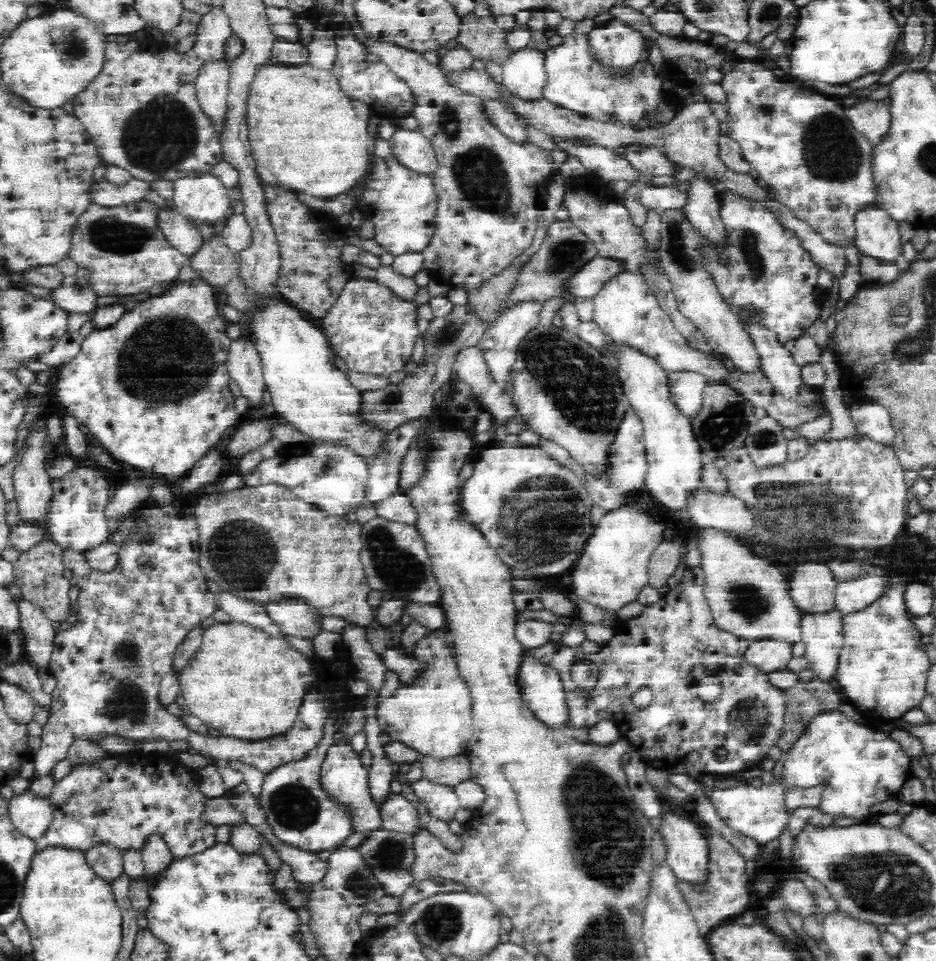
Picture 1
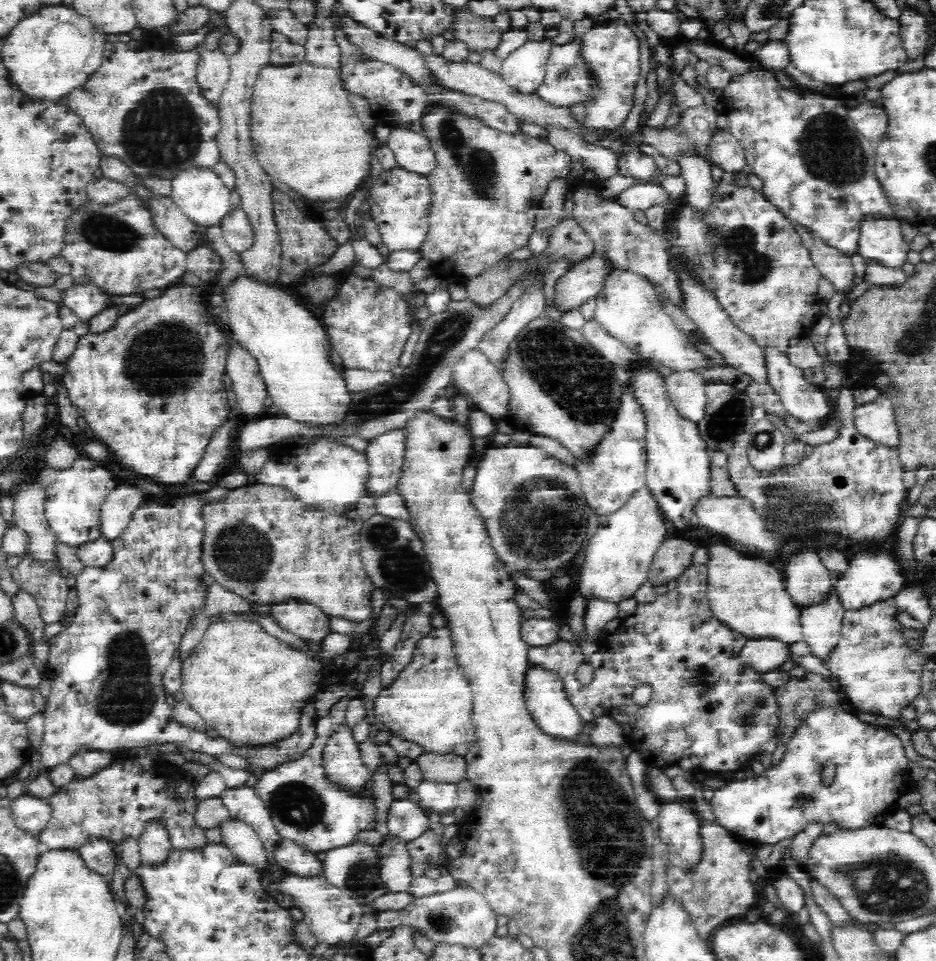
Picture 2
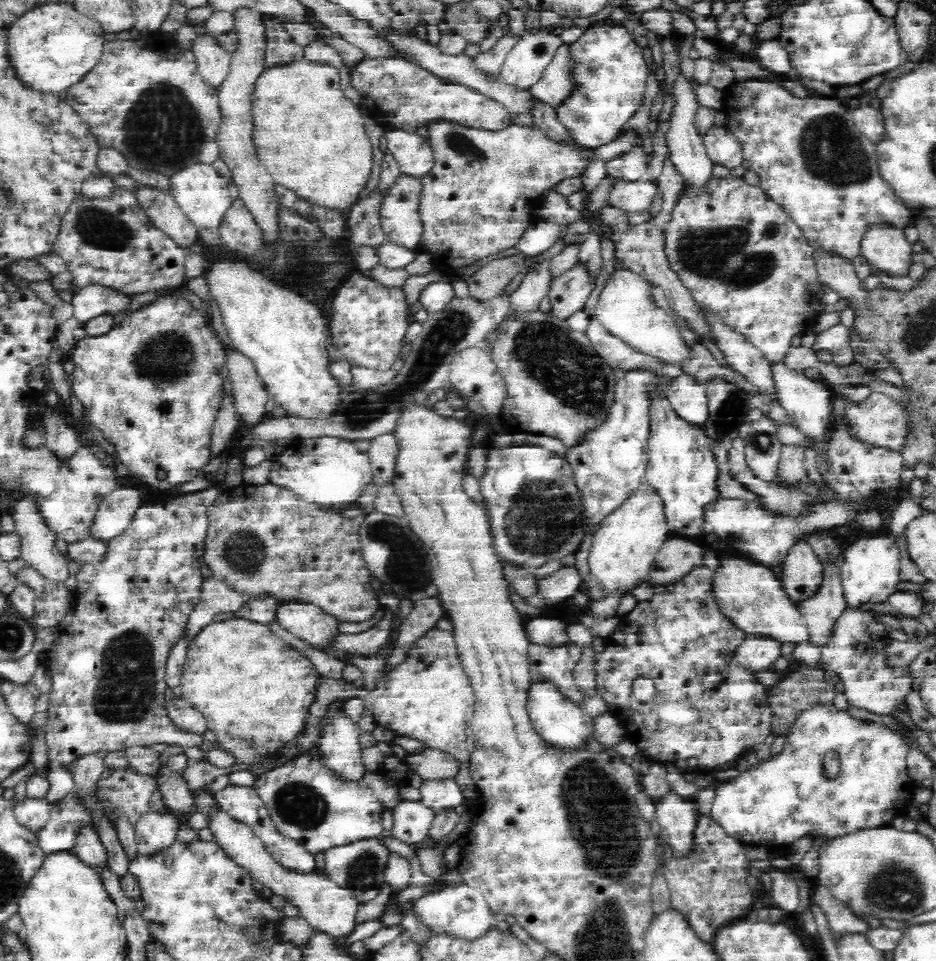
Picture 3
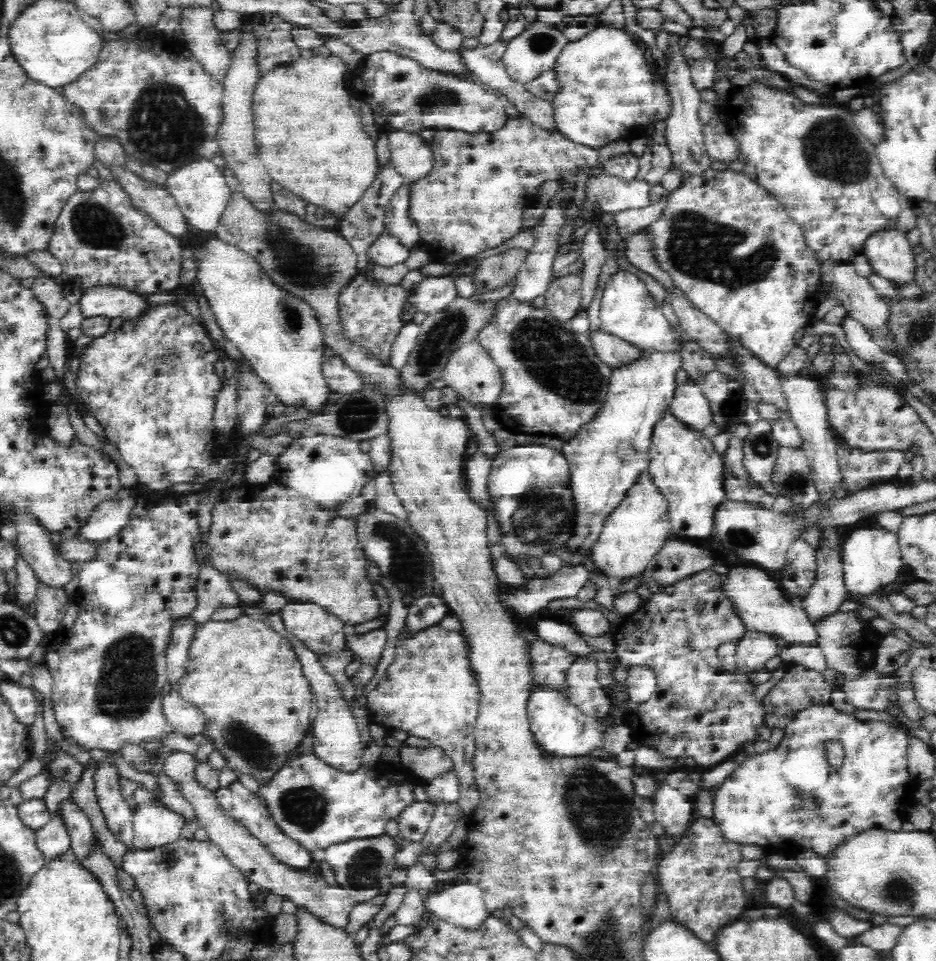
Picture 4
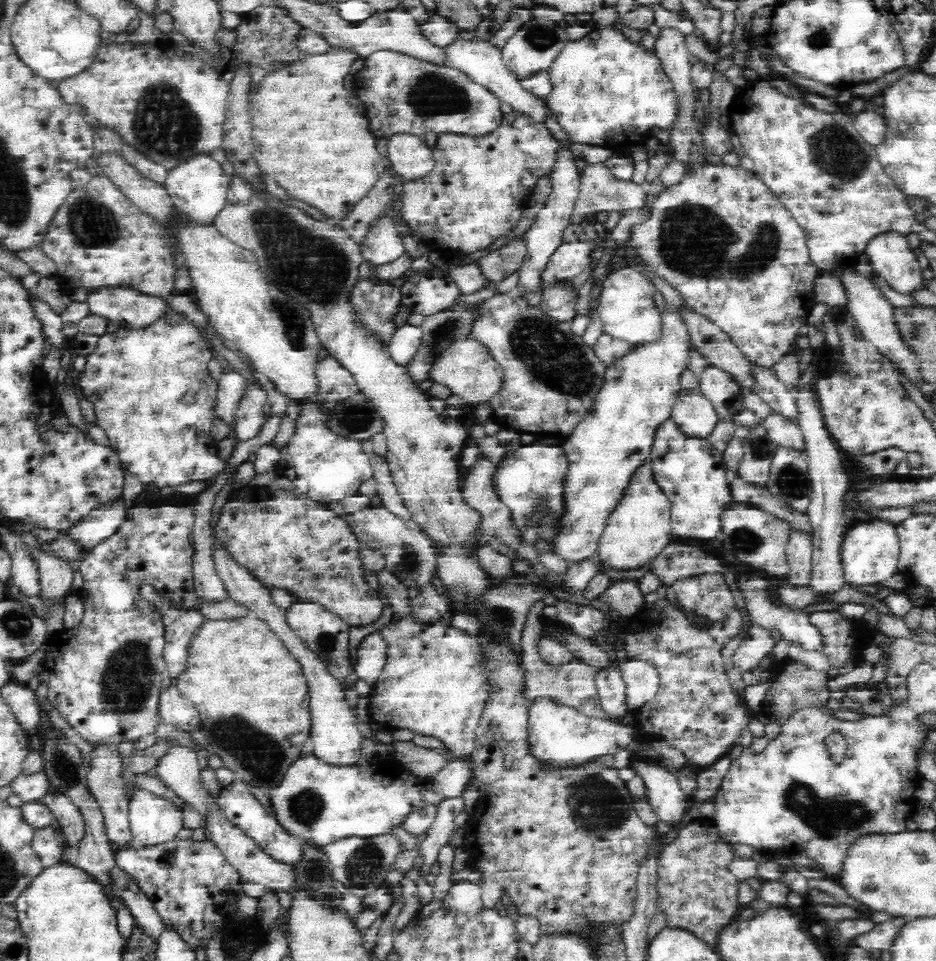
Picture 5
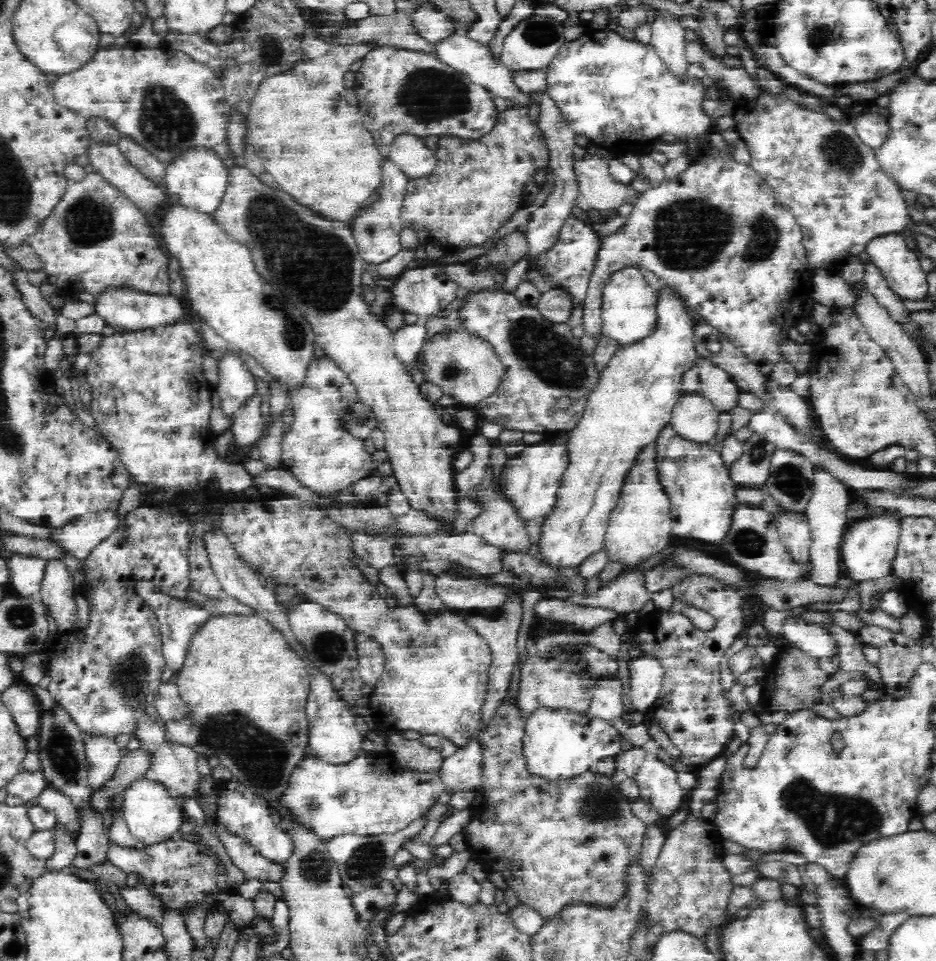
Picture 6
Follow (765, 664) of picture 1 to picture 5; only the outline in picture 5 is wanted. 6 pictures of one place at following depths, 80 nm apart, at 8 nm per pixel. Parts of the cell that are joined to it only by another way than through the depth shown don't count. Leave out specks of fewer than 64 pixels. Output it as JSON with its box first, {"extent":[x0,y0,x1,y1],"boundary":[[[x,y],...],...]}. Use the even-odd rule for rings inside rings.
{"extent":[732,624,774,673],"boundary":[[[758,624],[751,625],[732,656],[734,668],[740,670],[741,673],[750,672],[772,652],[774,645],[770,630]]]}

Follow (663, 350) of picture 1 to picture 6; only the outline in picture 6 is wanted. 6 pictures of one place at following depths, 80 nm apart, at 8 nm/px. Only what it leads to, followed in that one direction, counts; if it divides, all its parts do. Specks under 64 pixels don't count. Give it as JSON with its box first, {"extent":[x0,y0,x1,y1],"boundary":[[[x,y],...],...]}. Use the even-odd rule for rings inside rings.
{"extent":[601,267,656,346],"boundary":[[[638,267],[613,272],[601,290],[602,334],[620,346],[632,344],[648,336],[656,324],[656,292],[652,290]]]}

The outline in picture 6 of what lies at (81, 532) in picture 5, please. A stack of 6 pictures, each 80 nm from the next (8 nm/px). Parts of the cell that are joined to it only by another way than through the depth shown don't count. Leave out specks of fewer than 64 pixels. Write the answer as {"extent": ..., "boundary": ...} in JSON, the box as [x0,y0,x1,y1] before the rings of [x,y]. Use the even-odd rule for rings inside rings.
{"extent":[49,512,118,561],"boundary":[[[118,512],[92,513],[62,528],[52,528],[49,540],[55,542],[65,555],[82,561],[101,540],[111,536],[118,525]]]}

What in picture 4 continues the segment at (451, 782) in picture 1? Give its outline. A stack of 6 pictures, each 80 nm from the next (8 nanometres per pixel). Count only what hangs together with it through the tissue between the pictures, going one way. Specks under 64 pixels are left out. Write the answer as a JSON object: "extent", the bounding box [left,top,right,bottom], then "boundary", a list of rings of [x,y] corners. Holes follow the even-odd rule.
{"extent":[400,742,453,782],"boundary":[[[404,742],[400,746],[400,762],[415,777],[428,782],[453,768],[453,760],[440,748],[416,748]]]}

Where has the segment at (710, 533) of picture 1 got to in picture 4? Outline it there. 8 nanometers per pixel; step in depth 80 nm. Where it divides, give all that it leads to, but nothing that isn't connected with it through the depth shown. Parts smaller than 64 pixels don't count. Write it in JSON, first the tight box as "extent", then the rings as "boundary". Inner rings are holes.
{"extent":[722,563,818,645],"boundary":[[[738,563],[729,566],[722,583],[724,583],[731,602],[735,604],[736,613],[742,617],[742,623],[746,630],[765,632],[776,639],[782,638],[790,644],[817,645],[818,633],[812,619],[808,617],[807,612],[801,606],[790,604],[780,583],[774,581],[767,571]]]}

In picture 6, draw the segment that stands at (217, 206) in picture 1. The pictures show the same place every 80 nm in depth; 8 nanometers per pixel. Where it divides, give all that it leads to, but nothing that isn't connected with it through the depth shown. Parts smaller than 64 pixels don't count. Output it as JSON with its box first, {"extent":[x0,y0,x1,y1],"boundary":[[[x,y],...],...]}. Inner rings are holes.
{"extent":[164,148,229,215],"boundary":[[[187,148],[165,165],[164,193],[188,208],[213,215],[224,196],[228,174],[229,169],[212,148]]]}

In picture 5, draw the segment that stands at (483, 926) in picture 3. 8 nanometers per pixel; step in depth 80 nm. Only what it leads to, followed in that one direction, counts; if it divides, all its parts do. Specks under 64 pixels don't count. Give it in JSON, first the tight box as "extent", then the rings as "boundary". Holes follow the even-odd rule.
{"extent":[442,878,483,914],"boundary":[[[458,878],[456,884],[452,884],[442,900],[442,906],[450,907],[454,911],[474,914],[483,907],[480,885],[470,882],[468,879]]]}

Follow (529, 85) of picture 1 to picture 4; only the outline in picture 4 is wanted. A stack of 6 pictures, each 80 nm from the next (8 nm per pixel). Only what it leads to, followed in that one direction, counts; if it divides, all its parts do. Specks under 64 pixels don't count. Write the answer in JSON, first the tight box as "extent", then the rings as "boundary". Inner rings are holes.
{"extent":[503,21,569,84],"boundary":[[[536,21],[529,24],[523,31],[506,43],[506,52],[503,56],[508,75],[522,84],[552,69],[560,52],[569,44],[568,38],[562,32],[562,26]]]}

